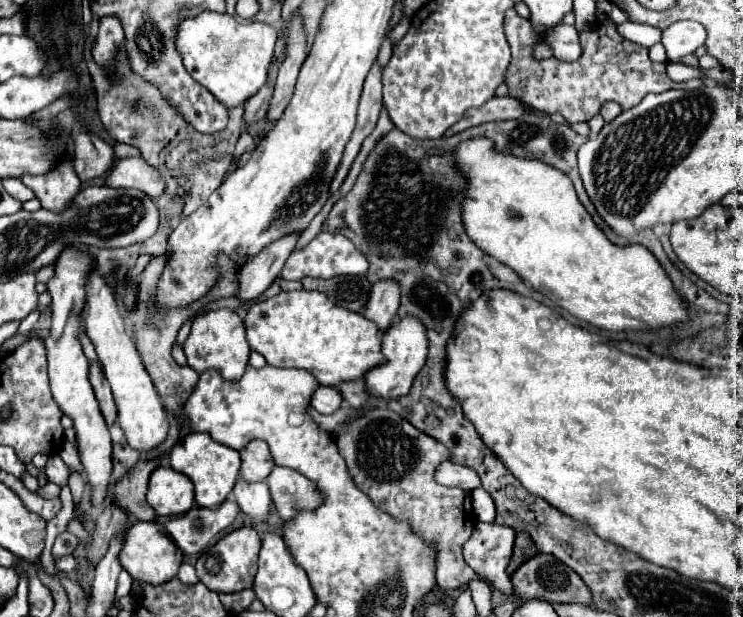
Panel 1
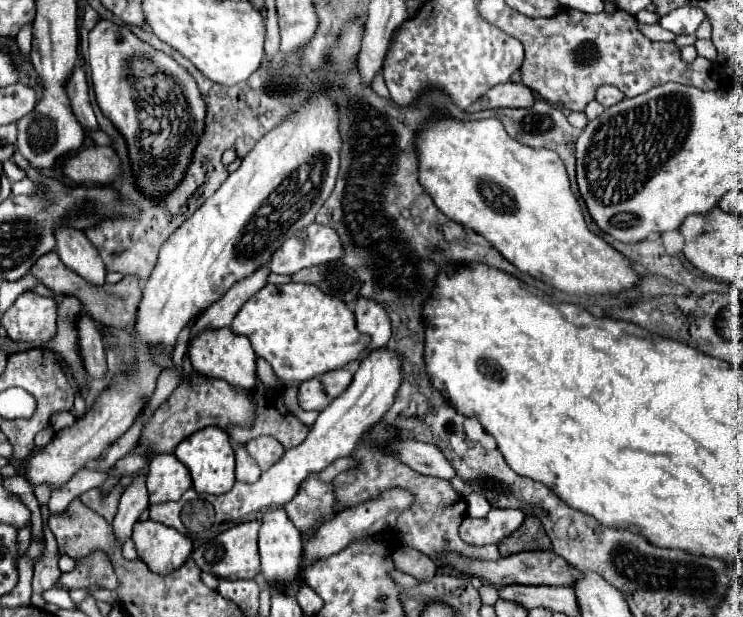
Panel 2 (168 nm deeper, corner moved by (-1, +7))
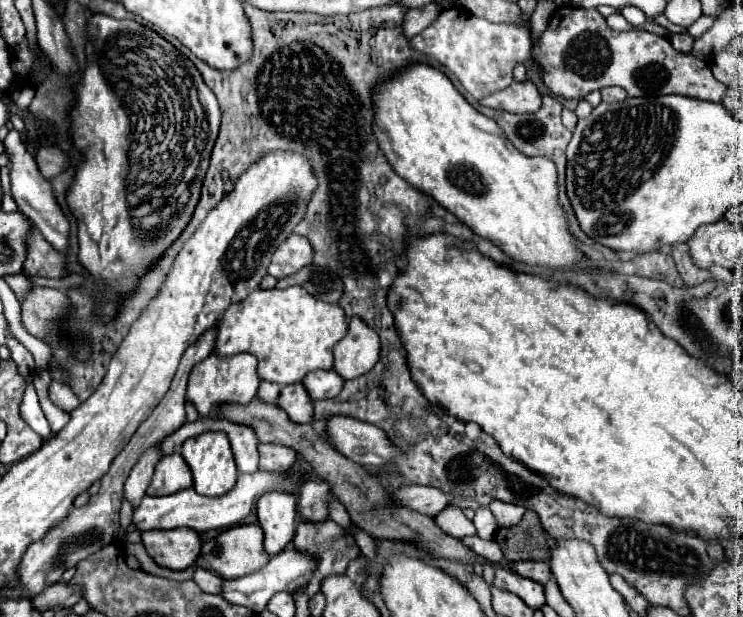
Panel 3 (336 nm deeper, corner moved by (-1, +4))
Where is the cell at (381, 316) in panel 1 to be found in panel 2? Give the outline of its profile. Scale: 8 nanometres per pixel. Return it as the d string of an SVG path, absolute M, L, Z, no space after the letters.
M359 298L355 302L353 312L355 312L357 330L371 338L371 342L369 342L365 352L385 348L389 338L391 338L391 322L389 322L385 310L377 302L371 302L367 298Z

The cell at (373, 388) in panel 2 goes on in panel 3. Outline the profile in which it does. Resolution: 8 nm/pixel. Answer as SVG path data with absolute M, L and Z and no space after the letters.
M289 469L289 471L257 471L253 475L239 475L237 485L221 495L221 497L205 497L195 493L193 487L183 489L175 495L165 495L165 497L149 497L145 495L141 505L133 511L133 523L137 525L139 531L149 531L149 529L177 529L177 527L189 527L197 533L207 533L211 529L227 529L233 525L239 525L255 507L257 499L265 493L279 491L279 493L297 493L299 487L307 479L305 469Z

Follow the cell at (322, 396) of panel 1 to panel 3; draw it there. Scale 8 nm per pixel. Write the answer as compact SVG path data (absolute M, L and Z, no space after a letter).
M303 383L285 385L281 389L277 405L285 409L293 423L309 423L313 419L313 401Z

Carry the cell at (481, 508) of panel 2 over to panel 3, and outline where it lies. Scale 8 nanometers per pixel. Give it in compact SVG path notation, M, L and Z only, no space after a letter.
M479 507L475 511L475 517L473 517L473 525L477 529L477 535L483 537L483 539L491 539L497 525L495 525L495 517L489 513L487 507Z

